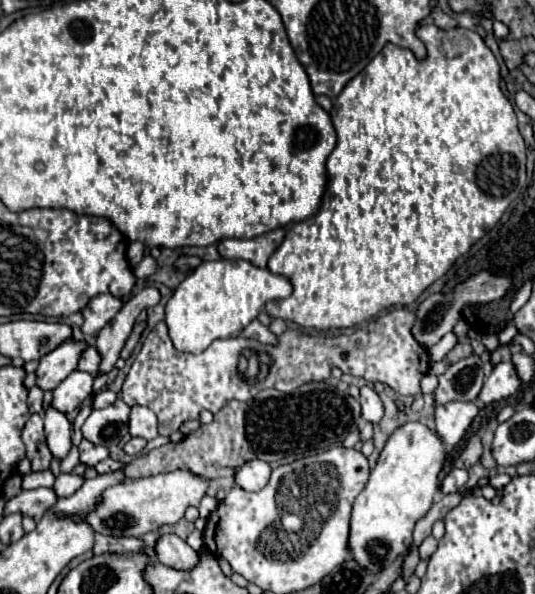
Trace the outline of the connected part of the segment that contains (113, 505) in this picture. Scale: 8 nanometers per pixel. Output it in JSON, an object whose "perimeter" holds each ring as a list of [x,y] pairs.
{"perimeter":[[[174,470],[150,478],[128,480],[108,488],[102,504],[98,504],[98,508],[86,516],[86,522],[90,522],[90,526],[100,534],[140,538],[148,532],[156,532],[160,526],[176,524],[180,518],[184,518],[188,506],[200,504],[200,500],[206,496],[206,490],[208,480],[192,474],[190,470]]]}

